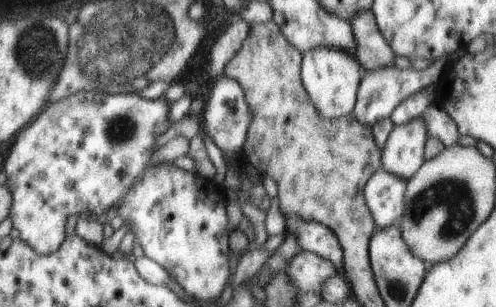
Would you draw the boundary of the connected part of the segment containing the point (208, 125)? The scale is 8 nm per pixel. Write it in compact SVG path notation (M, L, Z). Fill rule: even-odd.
M226 76L218 79L210 90L202 115L205 132L212 138L214 144L224 153L239 155L245 145L247 132L253 119L251 108L245 99L245 92L240 83Z

